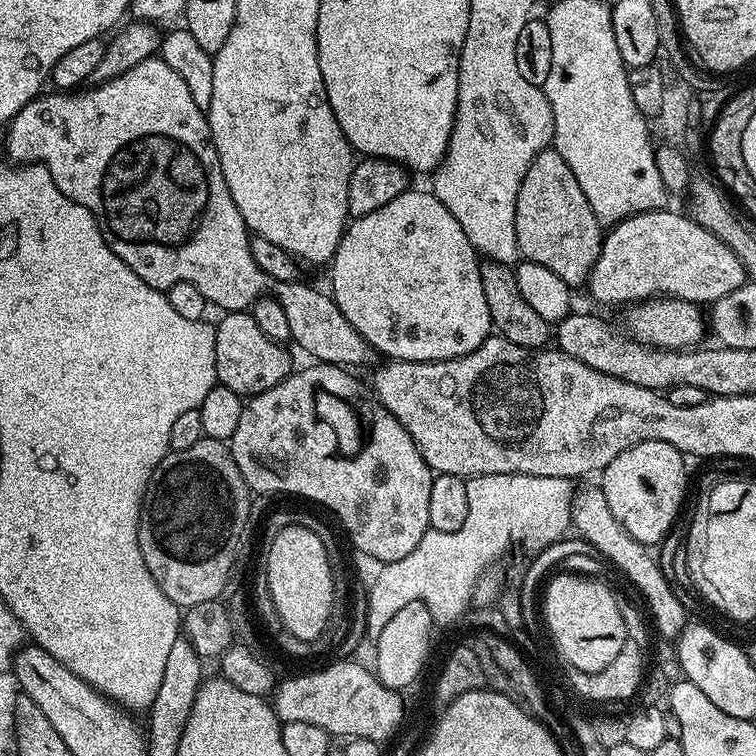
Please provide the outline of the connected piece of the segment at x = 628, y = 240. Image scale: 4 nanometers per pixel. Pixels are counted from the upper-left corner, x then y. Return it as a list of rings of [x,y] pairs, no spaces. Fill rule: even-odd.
[[[663,210],[656,212],[636,213],[633,216],[627,217],[616,224],[611,225],[604,232],[604,240],[600,243],[600,253],[594,262],[592,272],[588,275],[587,291],[592,291],[592,296],[600,304],[624,304],[629,302],[639,302],[642,300],[651,300],[653,296],[676,296],[680,300],[688,300],[691,304],[701,306],[711,306],[716,300],[722,298],[723,295],[730,294],[731,291],[742,287],[745,284],[746,277],[744,275],[744,267],[740,261],[740,256],[734,254],[734,250],[730,250],[730,246],[726,246],[726,242],[719,240],[714,234],[710,234],[710,230],[706,230],[692,219],[691,215],[680,212],[670,212],[671,210]]]

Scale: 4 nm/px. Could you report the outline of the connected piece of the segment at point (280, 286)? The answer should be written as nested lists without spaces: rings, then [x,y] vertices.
[[[280,282],[275,285],[274,295],[276,301],[286,310],[286,319],[290,322],[290,334],[294,344],[297,344],[304,352],[312,355],[313,361],[322,364],[339,364],[341,366],[353,366],[352,364],[364,364],[371,356],[374,349],[346,322],[346,314],[338,310],[335,300],[327,291],[319,292],[308,284],[296,284],[297,282]]]

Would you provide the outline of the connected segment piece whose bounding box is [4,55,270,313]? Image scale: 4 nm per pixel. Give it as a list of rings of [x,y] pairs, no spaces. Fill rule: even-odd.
[[[159,55],[150,57],[146,62],[138,62],[138,66],[126,70],[126,74],[118,74],[118,78],[89,87],[87,90],[52,90],[49,96],[41,94],[26,106],[22,106],[22,110],[18,110],[15,118],[8,121],[6,131],[8,137],[4,140],[4,148],[8,151],[7,159],[16,164],[44,164],[46,170],[50,170],[58,190],[62,190],[66,198],[86,206],[86,210],[94,214],[102,230],[102,238],[110,246],[110,250],[114,250],[114,254],[118,254],[118,258],[122,258],[122,262],[126,262],[126,266],[130,266],[130,270],[134,270],[134,274],[138,274],[142,282],[146,282],[152,288],[167,290],[174,286],[174,282],[185,280],[198,286],[198,290],[202,290],[209,305],[216,307],[217,304],[225,313],[251,309],[254,301],[269,291],[268,276],[260,269],[258,262],[254,262],[250,233],[244,225],[242,214],[238,214],[238,206],[234,206],[234,198],[230,198],[226,178],[222,178],[222,166],[218,162],[216,147],[208,129],[205,109],[200,108],[198,102],[194,102],[194,98],[190,98],[186,82],[182,82],[181,76],[170,66],[166,66],[166,62],[161,60]]]

